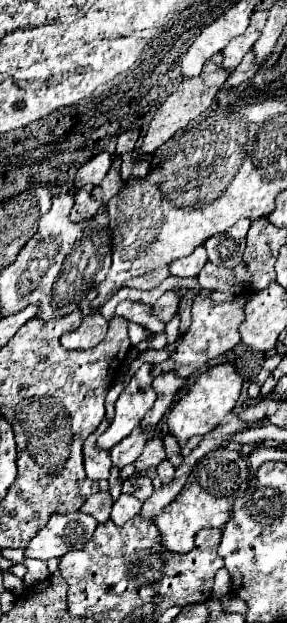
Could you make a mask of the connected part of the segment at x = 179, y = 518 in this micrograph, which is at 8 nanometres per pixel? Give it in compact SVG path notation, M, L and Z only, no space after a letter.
M222 447L198 461L182 493L178 493L178 497L158 517L154 517L154 523L162 533L162 545L172 553L188 553L194 545L194 535L200 529L224 527L224 523L230 519L234 499L248 489L248 477L248 457L240 451L230 451Z

